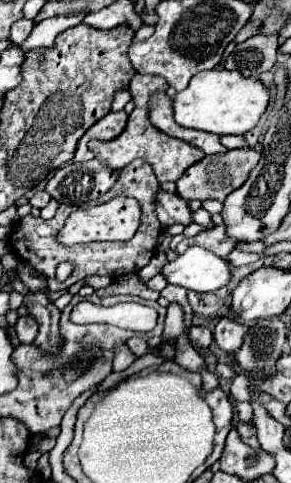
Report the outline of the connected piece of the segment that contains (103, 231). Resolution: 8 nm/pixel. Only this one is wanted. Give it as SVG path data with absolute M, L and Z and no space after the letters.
M113 198L105 204L99 204L99 206L91 206L87 210L77 210L73 212L65 226L61 228L59 232L59 242L65 244L65 246L73 246L73 244L85 244L85 242L103 242L103 240L129 240L133 238L133 234L137 232L139 228L139 218L141 218L141 212L139 212L139 204L137 200L131 200L131 198Z

